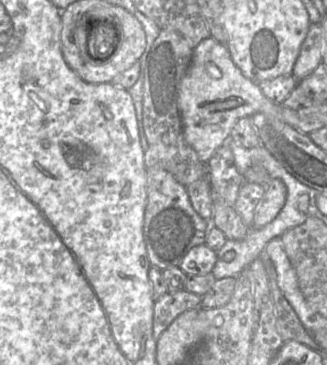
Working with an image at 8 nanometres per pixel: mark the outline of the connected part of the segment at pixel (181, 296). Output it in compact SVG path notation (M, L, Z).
M179 290L167 292L155 299L153 335L158 338L183 312L201 307L202 296Z

